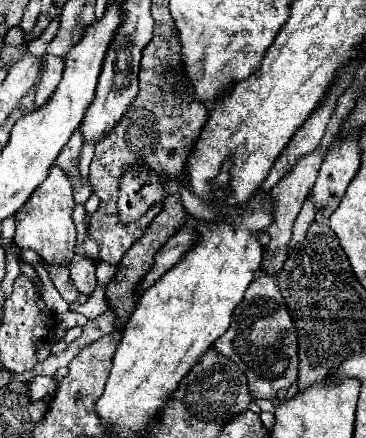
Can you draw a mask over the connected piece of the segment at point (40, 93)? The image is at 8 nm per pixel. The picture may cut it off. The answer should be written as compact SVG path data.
M45 54L41 64L41 80L37 84L37 94L35 94L37 108L43 106L49 100L49 96L55 92L57 84L61 82L61 74L63 74L63 58Z

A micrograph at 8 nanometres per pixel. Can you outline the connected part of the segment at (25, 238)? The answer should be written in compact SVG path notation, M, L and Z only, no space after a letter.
M51 168L45 182L31 194L17 216L15 244L21 248L35 250L47 264L69 266L75 256L75 224L73 224L73 188L63 168Z

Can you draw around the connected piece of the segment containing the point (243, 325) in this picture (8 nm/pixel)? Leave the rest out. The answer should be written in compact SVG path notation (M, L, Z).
M277 272L261 274L249 284L245 298L233 312L229 330L213 346L221 348L221 354L237 362L239 368L247 374L253 400L257 398L273 400L277 398L279 390L289 390L293 384L297 384L299 374L297 330L289 314L287 302L279 290Z

